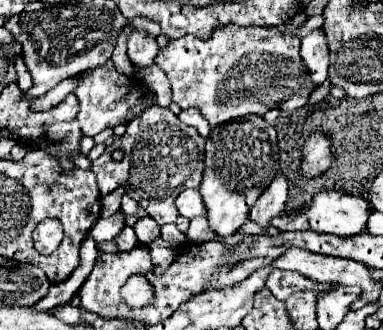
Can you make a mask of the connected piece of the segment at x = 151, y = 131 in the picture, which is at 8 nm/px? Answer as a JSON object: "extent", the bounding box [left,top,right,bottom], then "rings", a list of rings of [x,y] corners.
{"extent":[91,106,205,224],"rings":[[[151,106],[133,122],[127,124],[127,132],[115,138],[105,152],[91,162],[91,170],[97,176],[101,196],[107,196],[115,188],[123,186],[125,192],[137,200],[137,204],[159,224],[175,222],[179,212],[175,208],[175,196],[187,188],[199,188],[203,174],[205,138],[195,128],[179,122],[169,108]]]}

